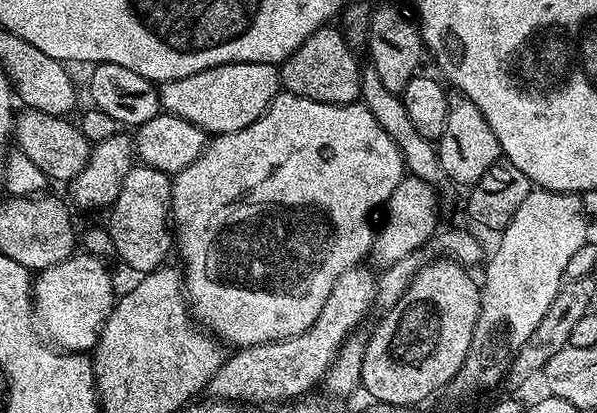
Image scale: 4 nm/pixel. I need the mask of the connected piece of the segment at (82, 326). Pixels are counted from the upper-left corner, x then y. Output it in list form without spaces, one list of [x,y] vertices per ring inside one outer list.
[[[76,252],[71,258],[62,260],[62,264],[54,264],[35,275],[32,284],[32,304],[35,317],[42,330],[42,325],[44,325],[43,333],[45,335],[48,333],[47,337],[65,352],[91,352],[96,349],[96,342],[100,338],[102,328],[118,297],[118,290],[112,287],[112,274],[104,266],[107,266],[105,259],[96,258],[92,254]]]

